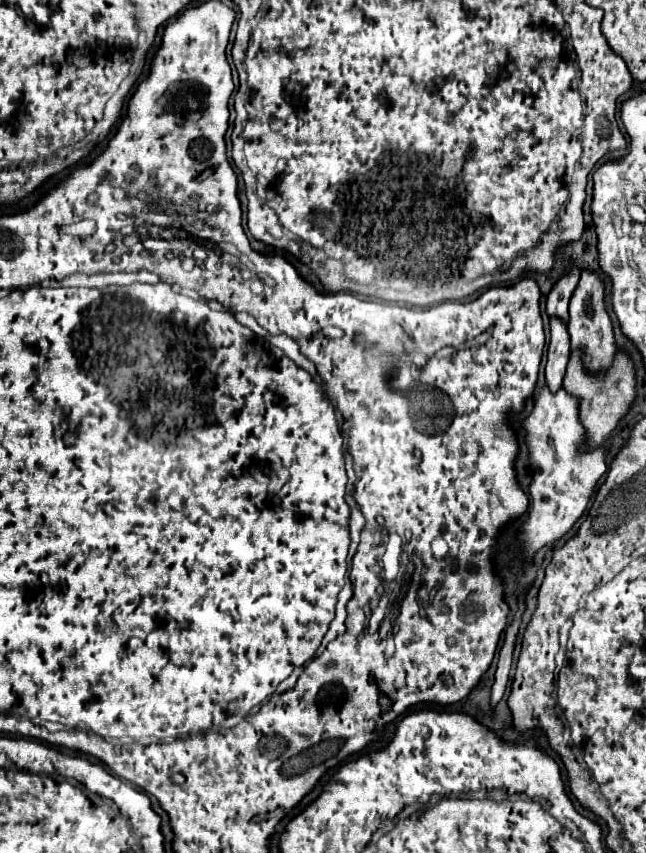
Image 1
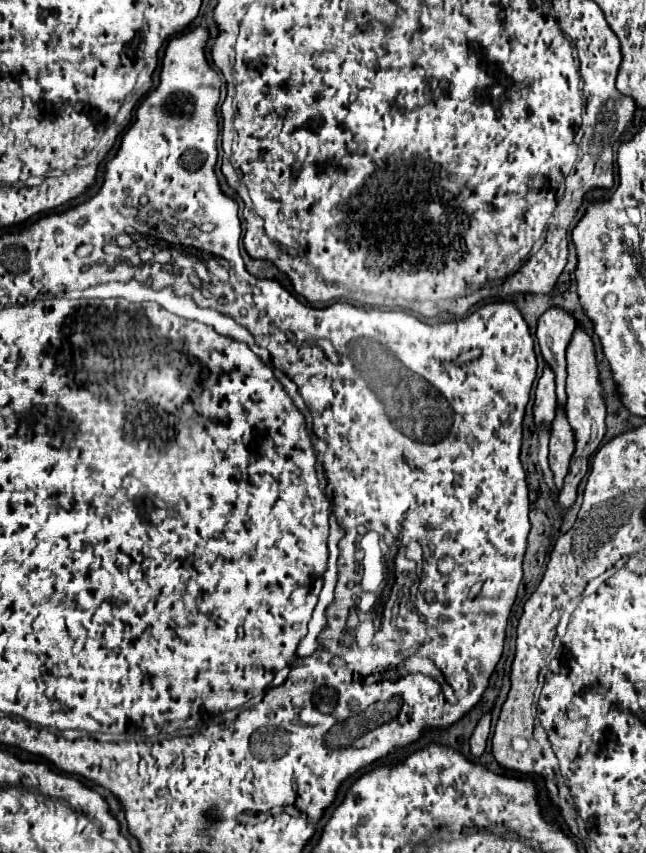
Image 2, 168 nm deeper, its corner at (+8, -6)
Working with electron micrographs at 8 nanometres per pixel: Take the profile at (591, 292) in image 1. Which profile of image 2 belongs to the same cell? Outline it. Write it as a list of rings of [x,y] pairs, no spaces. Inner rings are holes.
[[[581,328],[575,330],[573,340],[567,348],[567,374],[569,374],[567,376],[567,420],[575,432],[575,452],[571,456],[569,474],[565,476],[565,486],[557,498],[557,506],[559,506],[561,514],[565,514],[573,506],[573,502],[577,498],[577,486],[587,472],[589,458],[595,454],[595,450],[599,448],[603,434],[605,434],[605,400],[603,400],[601,384],[599,384],[597,366],[595,366],[593,342]]]

